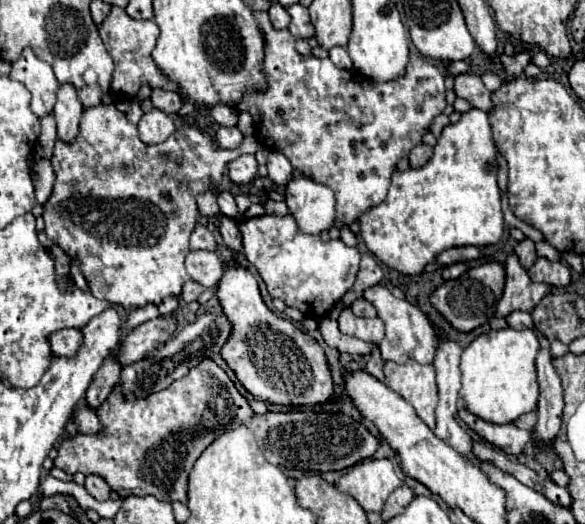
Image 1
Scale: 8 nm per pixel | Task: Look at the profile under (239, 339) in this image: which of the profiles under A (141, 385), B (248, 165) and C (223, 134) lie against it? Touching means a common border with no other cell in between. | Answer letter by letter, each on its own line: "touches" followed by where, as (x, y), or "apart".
A: touches (230, 332)
B: apart
C: apart

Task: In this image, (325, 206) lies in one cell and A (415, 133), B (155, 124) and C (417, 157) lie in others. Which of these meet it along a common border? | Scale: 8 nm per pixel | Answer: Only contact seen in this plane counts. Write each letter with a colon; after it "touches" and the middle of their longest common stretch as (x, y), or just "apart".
A: touches (324, 185)
B: apart
C: apart

